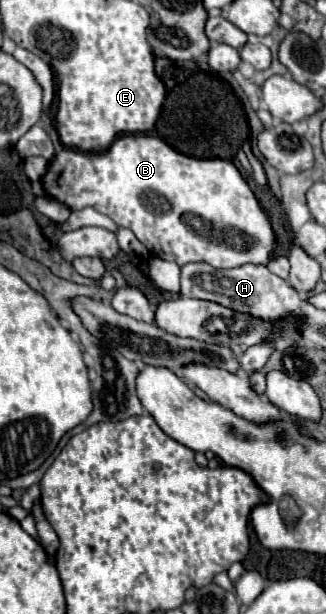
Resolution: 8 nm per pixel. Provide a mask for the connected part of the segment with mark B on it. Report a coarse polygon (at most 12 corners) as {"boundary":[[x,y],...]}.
{"boundary":[[161,138],[61,150],[45,192],[157,258],[267,264],[239,170]]}

